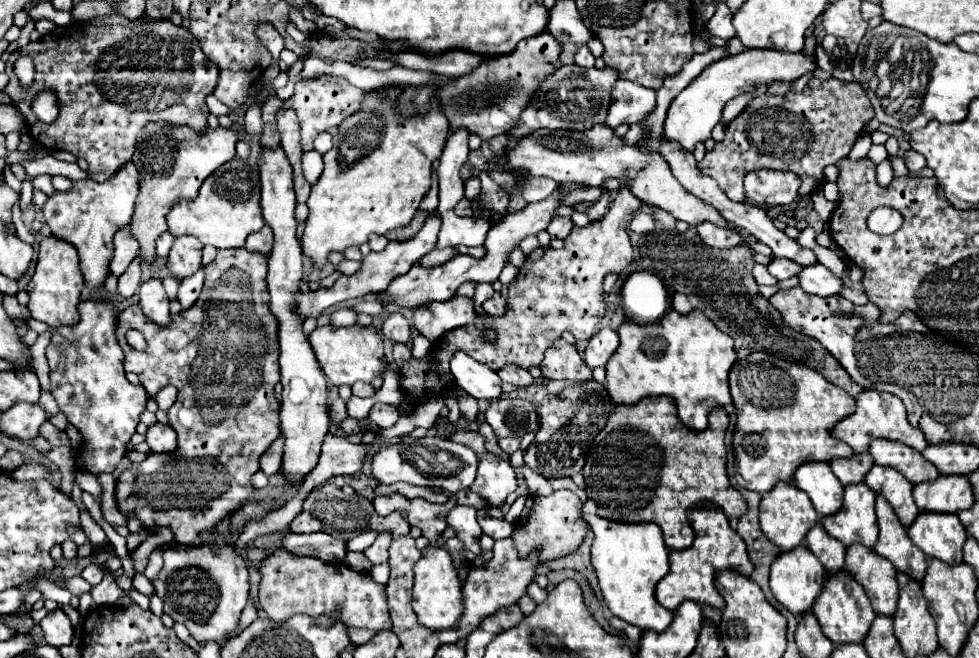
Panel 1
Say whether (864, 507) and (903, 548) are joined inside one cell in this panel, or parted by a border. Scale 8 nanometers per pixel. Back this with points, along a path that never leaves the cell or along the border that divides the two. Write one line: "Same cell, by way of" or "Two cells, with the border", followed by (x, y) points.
Two cells, with the border (874, 549), (879, 538), (879, 526), (875, 511), (876, 495)

